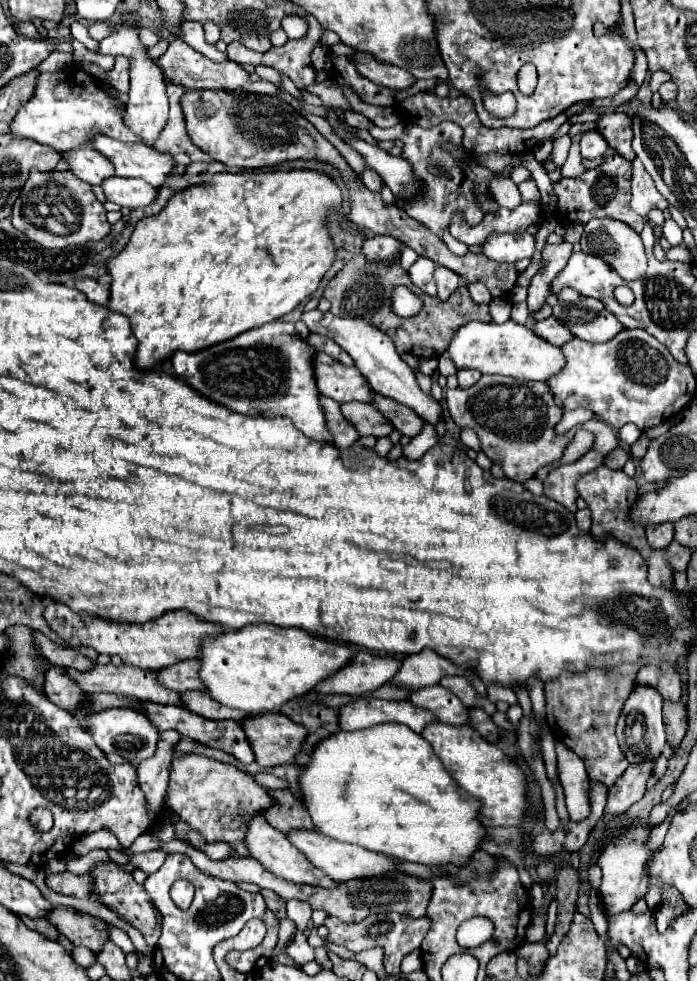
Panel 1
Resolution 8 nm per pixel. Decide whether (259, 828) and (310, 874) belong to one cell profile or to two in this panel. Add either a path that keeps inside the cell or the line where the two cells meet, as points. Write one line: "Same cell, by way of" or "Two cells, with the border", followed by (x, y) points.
Same cell, by way of (283, 857)

